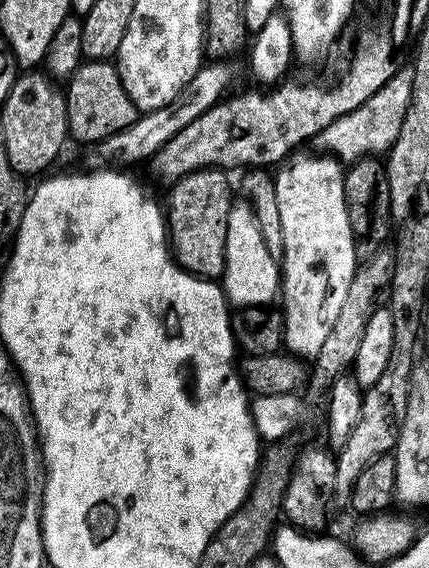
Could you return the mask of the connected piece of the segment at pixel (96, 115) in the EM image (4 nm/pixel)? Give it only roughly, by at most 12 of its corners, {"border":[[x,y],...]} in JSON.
{"border":[[80,64],[65,84],[72,141],[98,146],[141,113],[119,69]]}

